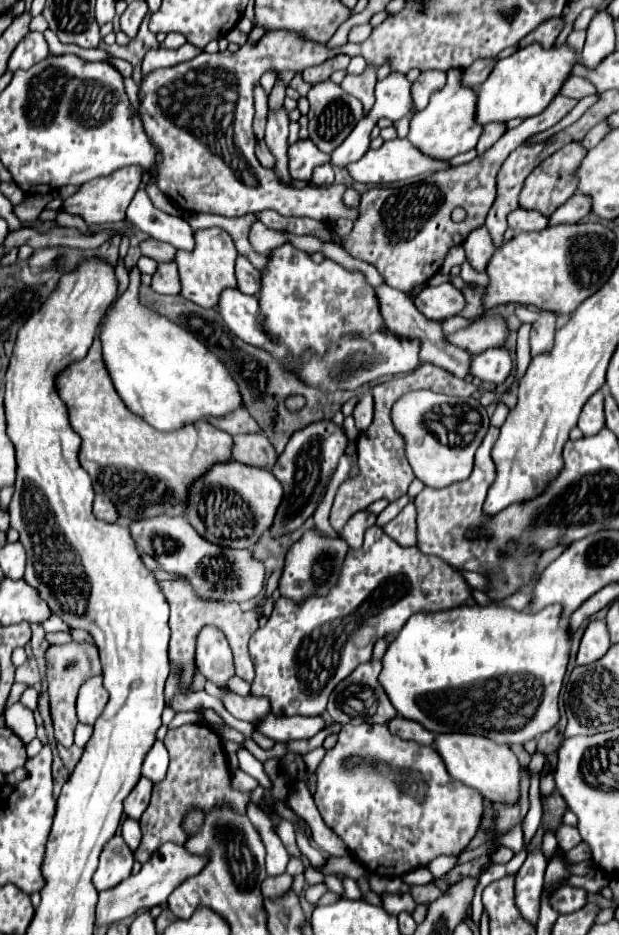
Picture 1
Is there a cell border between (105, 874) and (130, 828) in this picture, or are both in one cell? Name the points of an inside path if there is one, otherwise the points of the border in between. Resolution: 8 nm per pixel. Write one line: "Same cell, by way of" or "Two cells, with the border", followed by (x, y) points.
Two cells, with the border (119, 832), (121, 836), (124, 838), (124, 841), (128, 844), (128, 847), (130, 847), (130, 849), (134, 851)

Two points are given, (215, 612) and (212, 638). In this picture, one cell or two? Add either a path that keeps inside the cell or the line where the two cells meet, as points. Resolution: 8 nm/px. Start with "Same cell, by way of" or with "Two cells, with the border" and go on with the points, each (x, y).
Two cells, with the border (197, 668), (195, 662), (197, 636), (200, 634), (201, 628), (214, 626), (222, 630), (230, 644), (235, 675)

